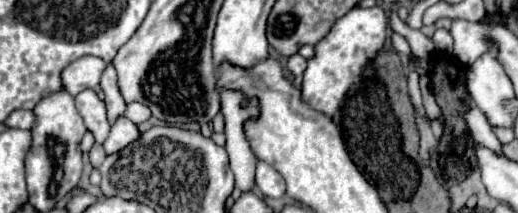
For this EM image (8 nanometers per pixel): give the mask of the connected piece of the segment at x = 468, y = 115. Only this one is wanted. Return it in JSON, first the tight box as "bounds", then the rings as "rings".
{"bounds":[463,106,501,152],"rings":[[[477,106],[469,108],[469,110],[463,114],[463,120],[467,122],[467,128],[469,128],[469,132],[471,132],[471,136],[473,136],[475,142],[485,144],[487,148],[491,148],[491,150],[495,150],[495,152],[501,152],[501,142],[499,142],[497,136],[491,132],[491,128],[489,128],[489,124],[487,124],[487,118],[483,116],[483,112],[481,112]]]}

